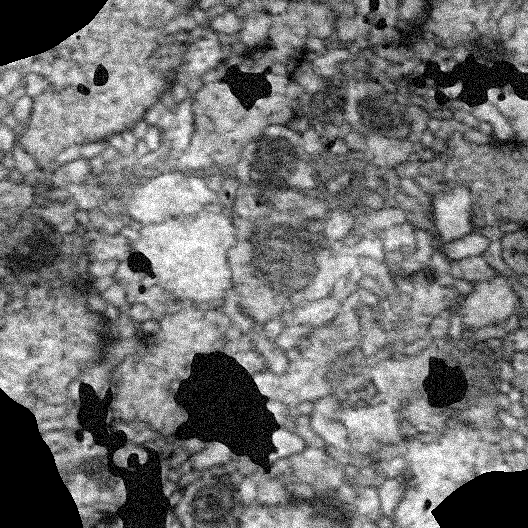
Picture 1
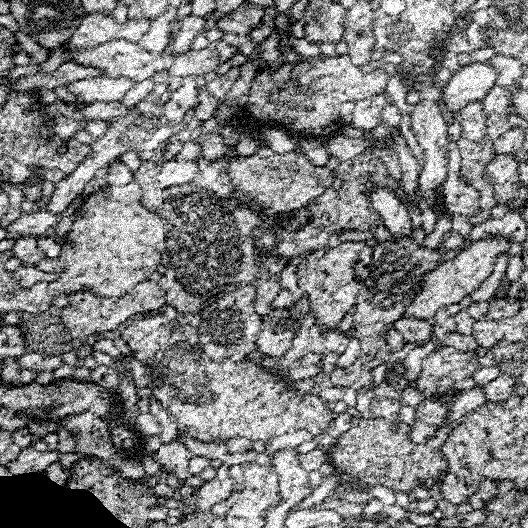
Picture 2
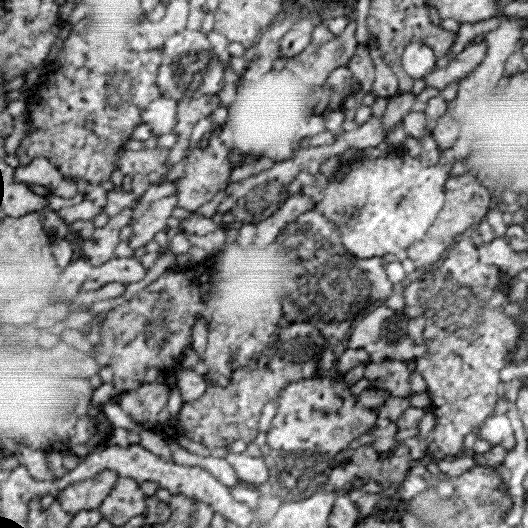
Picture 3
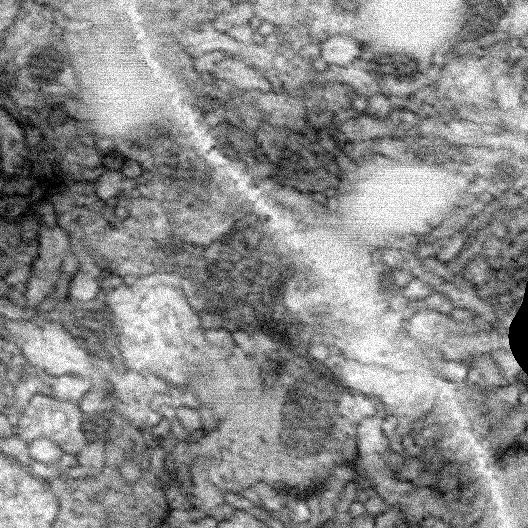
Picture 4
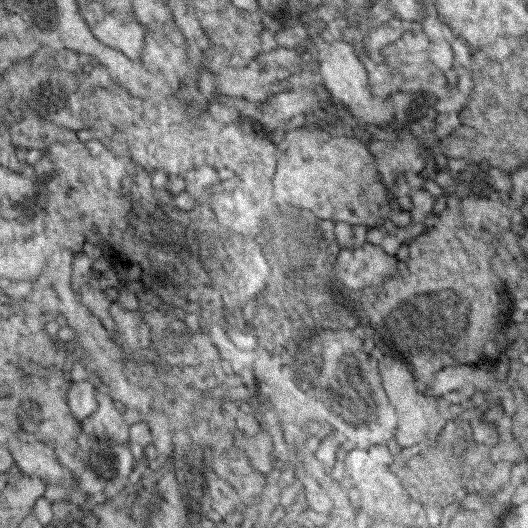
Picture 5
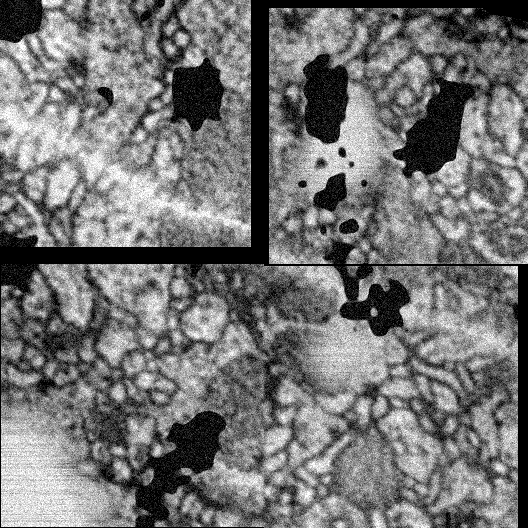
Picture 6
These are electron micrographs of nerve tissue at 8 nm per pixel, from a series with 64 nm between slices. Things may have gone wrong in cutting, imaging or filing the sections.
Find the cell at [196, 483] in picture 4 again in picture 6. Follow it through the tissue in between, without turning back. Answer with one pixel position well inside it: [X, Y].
[141, 430]

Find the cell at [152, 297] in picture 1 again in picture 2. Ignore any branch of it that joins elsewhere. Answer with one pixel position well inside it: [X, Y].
[36, 223]

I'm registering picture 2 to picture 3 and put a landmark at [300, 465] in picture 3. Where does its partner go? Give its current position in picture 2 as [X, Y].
[383, 278]

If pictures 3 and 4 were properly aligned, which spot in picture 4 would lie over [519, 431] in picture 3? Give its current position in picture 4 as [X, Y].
[212, 521]

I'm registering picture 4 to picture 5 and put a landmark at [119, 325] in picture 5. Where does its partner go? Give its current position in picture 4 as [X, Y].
[268, 96]

